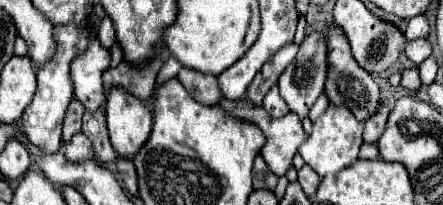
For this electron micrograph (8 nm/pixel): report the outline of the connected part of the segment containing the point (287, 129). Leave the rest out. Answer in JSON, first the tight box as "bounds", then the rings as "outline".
{"bounds":[220,98,308,176],"outline":[[[224,98],[224,100],[220,102],[220,106],[222,106],[228,114],[234,114],[234,116],[238,116],[238,118],[242,118],[242,120],[252,120],[252,122],[256,122],[256,124],[262,128],[262,132],[264,132],[264,136],[266,136],[266,146],[262,148],[262,158],[264,158],[264,162],[268,164],[268,168],[270,168],[276,176],[284,176],[284,174],[288,172],[288,168],[292,166],[292,158],[294,158],[294,154],[298,152],[298,146],[308,138],[306,132],[302,130],[300,118],[298,118],[296,114],[292,114],[292,112],[288,112],[288,114],[282,116],[282,118],[272,118],[272,116],[266,114],[266,110],[264,110],[262,106],[248,106],[246,100],[228,100],[228,98]]]}

